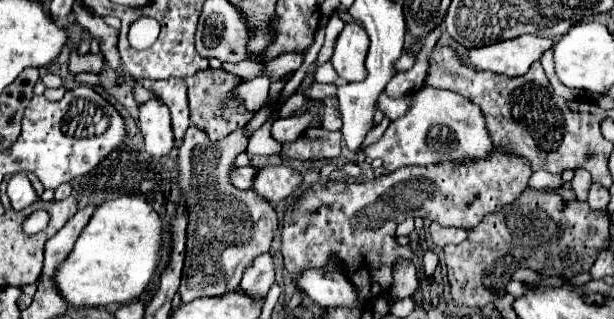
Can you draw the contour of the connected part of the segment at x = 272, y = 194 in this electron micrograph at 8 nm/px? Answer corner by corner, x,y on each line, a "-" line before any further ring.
264,166
256,180
254,190
270,202
280,202
292,198
302,186
302,174
288,166

